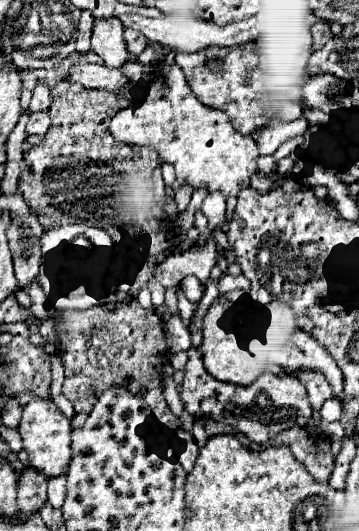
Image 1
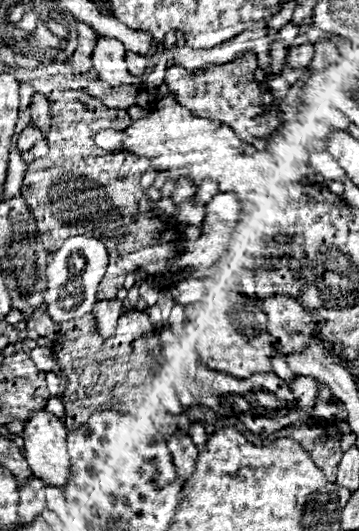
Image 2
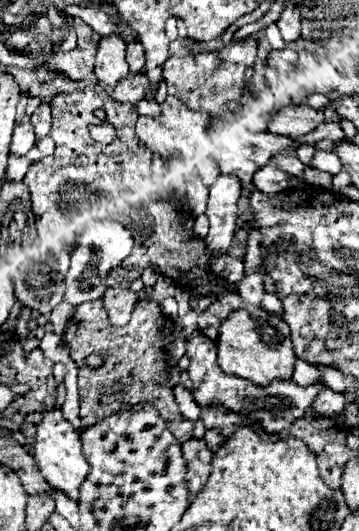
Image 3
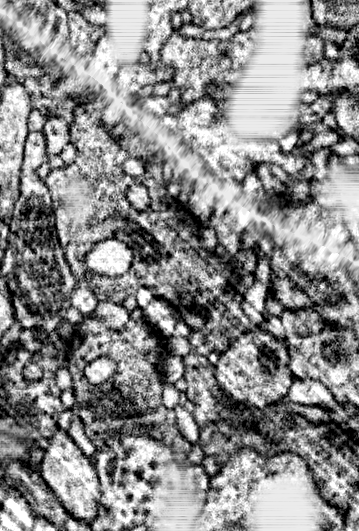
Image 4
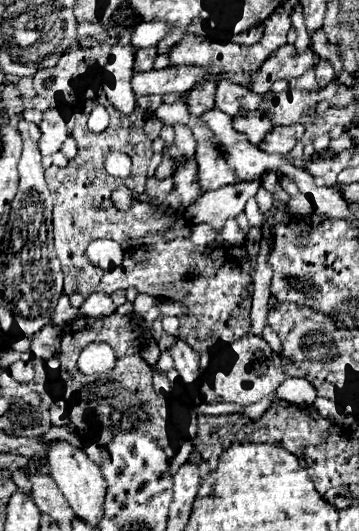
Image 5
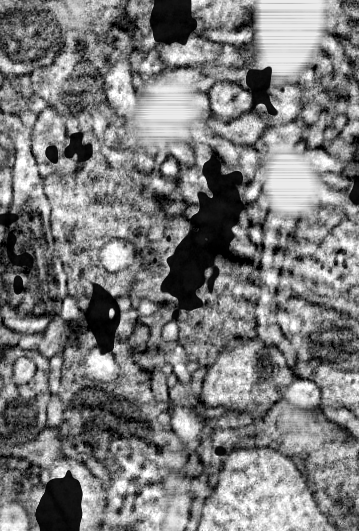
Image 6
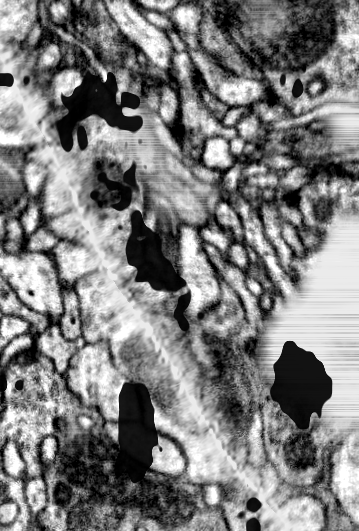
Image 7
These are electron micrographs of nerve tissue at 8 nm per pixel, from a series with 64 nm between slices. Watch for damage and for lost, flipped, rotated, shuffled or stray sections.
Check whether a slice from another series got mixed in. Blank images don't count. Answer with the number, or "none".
7

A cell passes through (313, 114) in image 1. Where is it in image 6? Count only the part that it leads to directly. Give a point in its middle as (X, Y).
(278, 141)

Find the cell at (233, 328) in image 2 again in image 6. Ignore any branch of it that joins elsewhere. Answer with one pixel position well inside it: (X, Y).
(251, 377)

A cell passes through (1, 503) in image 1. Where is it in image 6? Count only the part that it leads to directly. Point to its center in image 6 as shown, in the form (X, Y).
(14, 523)

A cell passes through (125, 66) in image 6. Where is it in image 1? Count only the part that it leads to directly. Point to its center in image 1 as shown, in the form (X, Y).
(108, 42)

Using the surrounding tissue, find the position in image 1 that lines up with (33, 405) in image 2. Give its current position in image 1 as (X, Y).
(36, 401)

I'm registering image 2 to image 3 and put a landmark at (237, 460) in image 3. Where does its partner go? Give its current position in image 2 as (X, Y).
(227, 465)

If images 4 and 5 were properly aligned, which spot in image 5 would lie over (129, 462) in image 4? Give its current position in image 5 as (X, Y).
(125, 451)

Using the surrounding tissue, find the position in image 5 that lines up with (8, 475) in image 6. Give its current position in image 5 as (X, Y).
(19, 473)

